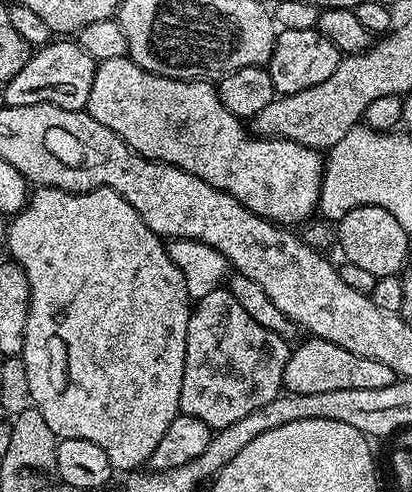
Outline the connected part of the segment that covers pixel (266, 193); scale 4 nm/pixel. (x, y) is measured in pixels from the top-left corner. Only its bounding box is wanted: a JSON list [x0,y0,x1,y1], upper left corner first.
[87,56,325,227]

